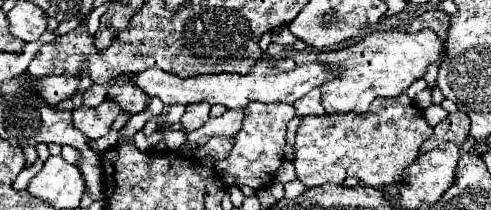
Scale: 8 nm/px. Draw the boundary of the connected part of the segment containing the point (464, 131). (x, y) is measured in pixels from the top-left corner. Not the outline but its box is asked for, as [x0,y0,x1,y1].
[420,112,470,154]

